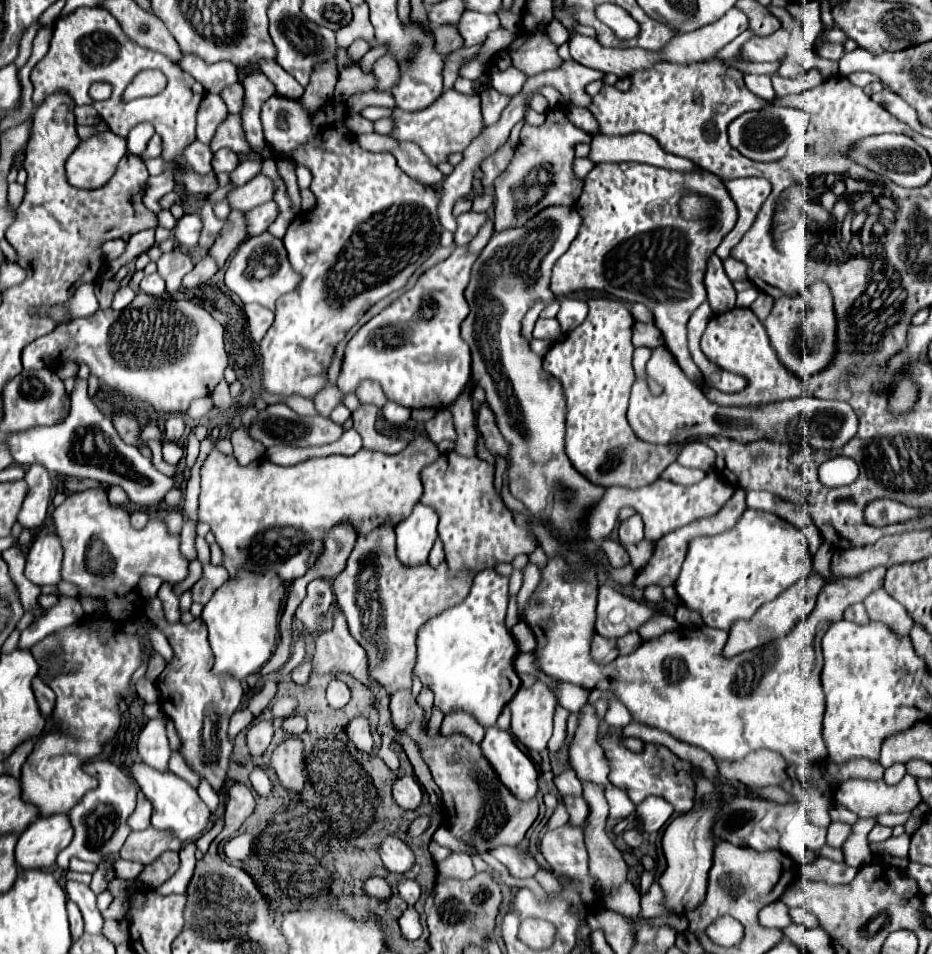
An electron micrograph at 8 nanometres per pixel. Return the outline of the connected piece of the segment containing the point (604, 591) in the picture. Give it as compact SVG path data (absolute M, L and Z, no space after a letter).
M600 586L596 634L604 638L620 638L628 632L638 630L658 612L658 608L650 608L644 602L640 604L632 598L626 598L610 586Z

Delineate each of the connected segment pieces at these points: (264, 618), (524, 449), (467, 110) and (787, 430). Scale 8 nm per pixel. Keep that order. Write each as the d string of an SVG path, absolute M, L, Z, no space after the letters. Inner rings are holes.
M242 570L242 574L228 578L214 592L202 612L202 620L208 624L208 642L216 656L214 672L232 672L232 676L244 680L270 660L276 648L278 612L284 604L284 596L286 582L278 578L278 574L250 574L250 570Z
M550 206L544 208L538 216L534 216L522 228L510 228L498 232L490 238L486 248L480 252L478 260L472 268L472 280L466 288L466 300L470 304L470 314L462 322L462 338L468 342L472 350L472 374L474 386L482 386L486 390L486 400L496 414L498 428L502 436L510 444L510 492L524 502L532 516L552 520L556 528L574 534L576 538L584 538L582 520L588 510L600 500L604 488L588 482L568 460L564 452L564 420L566 420L566 398L562 394L559 381L546 374L542 358L538 358L530 348L526 338L522 338L522 318L534 302L552 302L556 296L550 290L550 276L554 262L568 250L572 240L580 228L580 214L570 206Z
M452 88L452 90L446 90L438 98L438 102L434 102L426 110L408 114L394 108L394 122L396 122L396 128L392 136L398 140L410 140L418 144L422 152L430 158L430 162L436 166L440 162L446 162L446 156L450 152L464 152L464 148L482 132L480 96L460 94Z
M665 347L653 349L650 362L646 364L646 378L636 380L632 386L628 422L636 436L650 444L682 444L692 438L722 436L742 444L772 440L778 444L810 446L824 452L840 450L858 432L858 418L852 408L836 400L806 396L806 400L782 400L762 406L718 406L686 378Z

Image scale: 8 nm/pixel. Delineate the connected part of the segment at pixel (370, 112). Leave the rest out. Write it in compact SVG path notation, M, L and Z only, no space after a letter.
M364 108L362 116L368 120L380 120L380 118L390 118L392 116L392 108Z

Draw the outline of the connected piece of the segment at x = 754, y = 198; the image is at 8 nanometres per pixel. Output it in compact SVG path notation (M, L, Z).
M738 178L738 180L728 180L724 182L730 196L736 202L738 208L738 222L734 230L724 238L724 242L718 246L716 254L724 260L728 258L730 250L742 240L742 236L750 230L754 224L754 218L762 206L762 202L770 194L770 182L766 178Z

